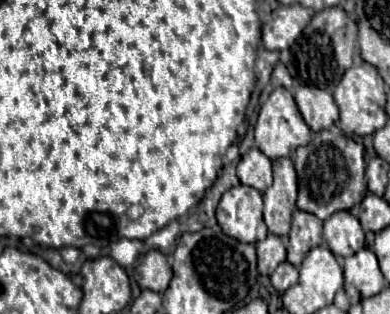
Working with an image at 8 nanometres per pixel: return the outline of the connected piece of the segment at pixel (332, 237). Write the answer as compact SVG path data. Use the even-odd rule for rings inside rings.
M337 211L325 221L323 239L337 257L349 257L365 247L365 235L359 219L347 211Z

